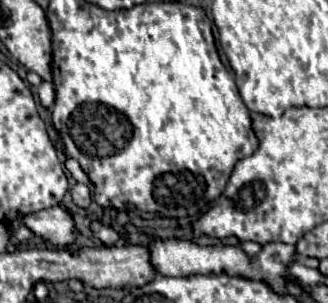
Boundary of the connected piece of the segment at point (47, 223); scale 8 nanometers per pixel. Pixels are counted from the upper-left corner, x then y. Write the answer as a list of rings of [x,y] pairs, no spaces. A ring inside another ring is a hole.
[[[52,206],[40,212],[32,212],[24,216],[24,224],[40,238],[50,240],[54,244],[66,246],[74,242],[74,220],[72,216],[60,208]]]

